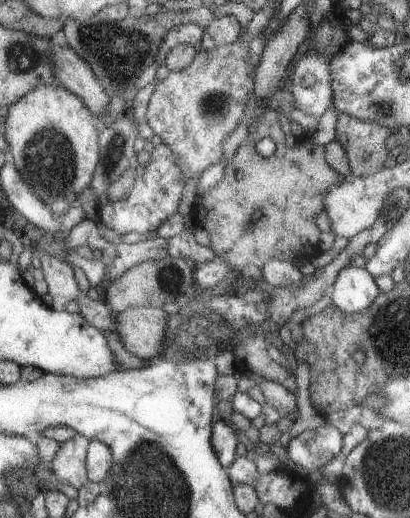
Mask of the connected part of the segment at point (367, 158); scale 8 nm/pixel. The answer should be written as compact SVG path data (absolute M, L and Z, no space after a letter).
M339 114L334 128L334 141L341 145L343 149L350 173L353 176L369 176L384 167L384 162L388 156L385 139L389 132L372 122L363 122L344 114Z

